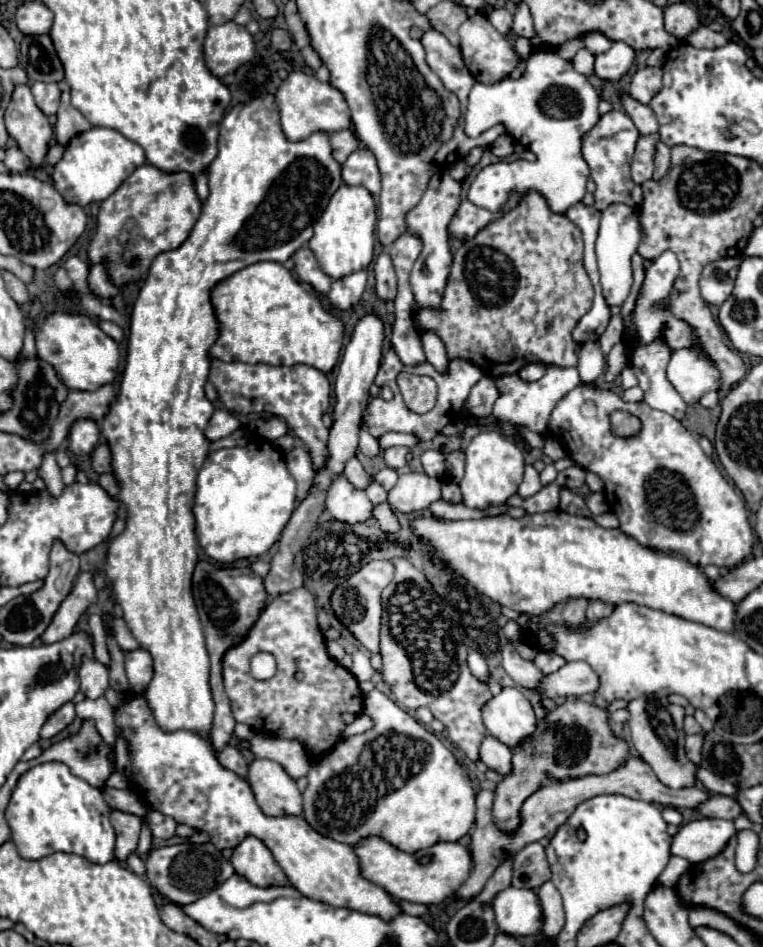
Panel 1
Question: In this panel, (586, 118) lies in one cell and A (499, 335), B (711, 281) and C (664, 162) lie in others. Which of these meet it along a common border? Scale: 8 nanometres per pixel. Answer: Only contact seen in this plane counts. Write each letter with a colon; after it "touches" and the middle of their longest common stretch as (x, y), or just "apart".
A: touches (545, 201)
B: apart
C: apart

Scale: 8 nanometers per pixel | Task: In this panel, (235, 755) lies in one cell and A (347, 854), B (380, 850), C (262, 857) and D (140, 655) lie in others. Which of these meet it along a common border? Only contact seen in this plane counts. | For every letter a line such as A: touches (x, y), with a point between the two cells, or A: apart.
A: touches (228, 769)
B: apart
C: apart
D: apart

